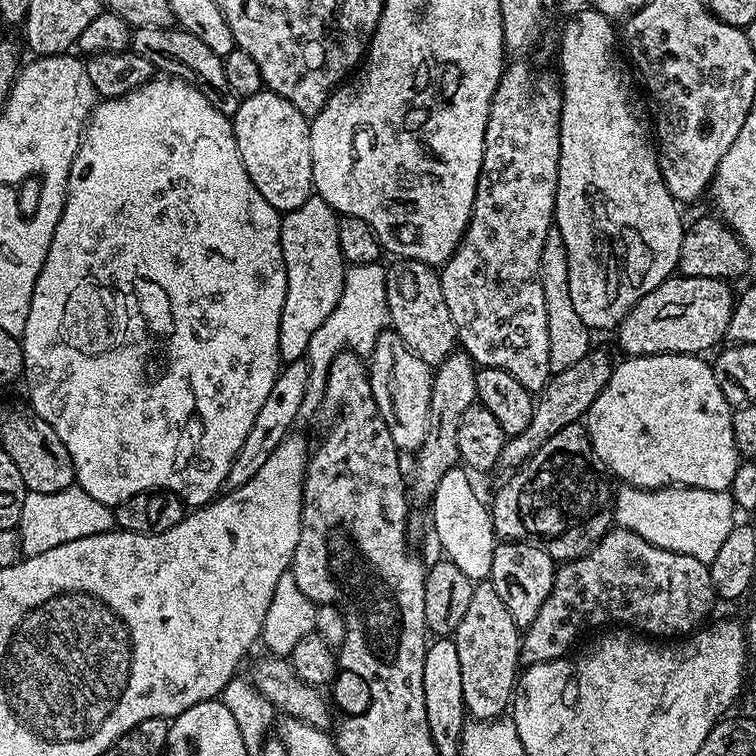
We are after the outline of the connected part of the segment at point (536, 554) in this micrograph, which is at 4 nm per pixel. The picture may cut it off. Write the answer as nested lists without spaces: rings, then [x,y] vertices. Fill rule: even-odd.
[[[500,542],[493,552],[493,568],[490,583],[494,586],[498,598],[502,598],[506,610],[510,610],[510,618],[516,627],[523,630],[538,618],[538,610],[542,610],[542,602],[550,594],[554,586],[554,578],[558,564],[538,546],[527,542]]]

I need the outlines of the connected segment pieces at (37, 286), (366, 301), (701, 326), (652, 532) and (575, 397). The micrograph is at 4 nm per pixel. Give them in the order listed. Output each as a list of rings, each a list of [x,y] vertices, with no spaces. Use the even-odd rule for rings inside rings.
[[[157,75],[148,80],[138,90],[130,90],[130,94],[122,94],[118,98],[109,100],[101,99],[92,110],[92,115],[88,118],[88,123],[84,125],[84,136],[78,146],[78,154],[72,163],[70,178],[68,179],[68,196],[64,200],[62,218],[54,230],[54,238],[50,242],[50,250],[46,254],[46,262],[38,274],[38,282],[34,282],[34,294],[30,298],[30,310],[26,314],[26,330],[22,337],[22,347],[24,350],[24,374],[23,379],[28,380],[28,400],[33,412],[37,412],[42,419],[50,422],[54,426],[54,434],[62,438],[62,446],[72,459],[72,465],[76,471],[75,483],[90,498],[98,502],[115,506],[134,498],[134,494],[139,492],[150,492],[153,490],[163,490],[175,492],[189,509],[202,508],[205,504],[215,500],[221,489],[224,488],[226,474],[230,474],[230,466],[242,450],[242,442],[246,442],[246,434],[250,434],[250,426],[254,426],[254,417],[258,414],[262,402],[266,402],[266,397],[270,395],[270,386],[274,386],[276,375],[280,372],[282,361],[278,350],[278,322],[282,318],[282,306],[286,302],[286,272],[284,270],[284,259],[282,258],[282,246],[280,245],[280,222],[281,213],[276,211],[262,194],[250,182],[246,174],[246,166],[242,166],[242,158],[238,154],[238,146],[232,130],[232,121],[229,117],[213,107],[213,105],[196,89],[195,83],[175,75]]]
[[[368,263],[351,265],[344,274],[343,292],[339,298],[338,305],[331,311],[326,318],[326,322],[322,326],[318,326],[318,330],[314,330],[314,338],[310,338],[310,346],[308,347],[308,377],[306,378],[306,390],[308,393],[303,395],[301,408],[298,409],[298,421],[306,422],[312,416],[311,407],[314,400],[313,393],[322,394],[328,385],[328,374],[330,372],[330,362],[334,362],[334,358],[338,358],[340,352],[350,351],[354,355],[361,358],[371,357],[374,346],[378,342],[381,332],[389,325],[388,319],[388,299],[386,298],[387,269],[381,263]]]
[[[673,274],[661,284],[649,287],[648,293],[625,314],[615,329],[614,335],[624,351],[623,355],[631,358],[671,352],[711,353],[725,339],[727,327],[730,326],[734,303],[732,288],[733,285],[726,280],[679,274]]]
[[[620,486],[614,492],[614,520],[617,525],[646,542],[670,552],[698,558],[698,562],[712,564],[726,534],[734,526],[734,505],[729,492],[711,492],[701,488],[653,488],[645,490]]]
[[[592,350],[581,360],[574,362],[574,366],[555,373],[535,397],[530,426],[526,426],[526,430],[522,430],[522,434],[505,439],[499,467],[508,468],[507,470],[519,468],[540,449],[542,442],[546,442],[554,434],[558,434],[558,430],[583,421],[588,415],[594,398],[598,398],[598,394],[602,394],[612,373],[613,364],[614,360],[611,360],[606,353]]]

